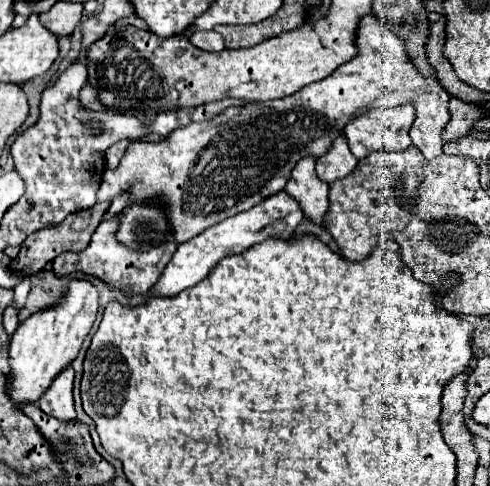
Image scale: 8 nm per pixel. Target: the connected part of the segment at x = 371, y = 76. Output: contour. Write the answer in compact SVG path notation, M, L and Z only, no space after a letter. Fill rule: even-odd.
M365 15L365 19L359 21L355 47L357 55L341 67L337 67L327 79L311 83L285 99L267 103L247 103L235 109L225 109L219 115L205 119L203 123L189 123L187 127L177 127L175 131L171 131L171 135L163 137L157 143L133 141L125 151L119 167L107 169L103 173L97 201L111 201L123 189L131 191L131 201L161 197L167 205L167 215L171 221L175 241L185 243L191 237L209 229L211 225L217 225L227 217L247 211L253 205L261 203L265 197L281 191L295 163L307 155L323 155L349 119L359 117L371 109L397 107L407 101L415 101L417 111L415 123L411 127L413 145L425 155L425 159L437 157L443 147L441 133L449 119L449 93L437 81L425 79L411 67L403 41L397 35L393 35L387 27L383 27L383 23L375 15Z

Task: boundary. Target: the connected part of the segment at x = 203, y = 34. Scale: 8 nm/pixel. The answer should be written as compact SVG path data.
M195 31L195 35L191 35L189 41L195 47L203 49L203 51L221 51L221 49L225 49L223 37L217 31Z

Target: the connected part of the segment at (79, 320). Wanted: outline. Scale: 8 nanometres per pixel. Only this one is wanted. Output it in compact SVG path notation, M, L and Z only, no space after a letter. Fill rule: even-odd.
M71 277L67 289L55 305L35 311L23 323L9 341L9 365L13 391L9 397L21 405L27 401L37 401L41 393L49 387L51 379L67 367L79 353L83 339L91 331L99 309L99 289L87 277Z

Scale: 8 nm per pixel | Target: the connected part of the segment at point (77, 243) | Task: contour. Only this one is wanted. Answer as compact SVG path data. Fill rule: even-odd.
M97 203L95 207L91 207L87 211L77 211L75 215L67 215L67 219L63 219L63 223L59 223L59 225L49 225L49 227L43 227L43 231L35 231L35 235L29 235L23 241L21 251L19 251L17 259L13 261L13 267L21 269L25 273L39 273L59 253L63 253L63 251L75 251L75 253L83 251L83 247L87 247L87 243L89 243L89 239L95 231L95 227L101 223L107 207L109 207L109 203Z

